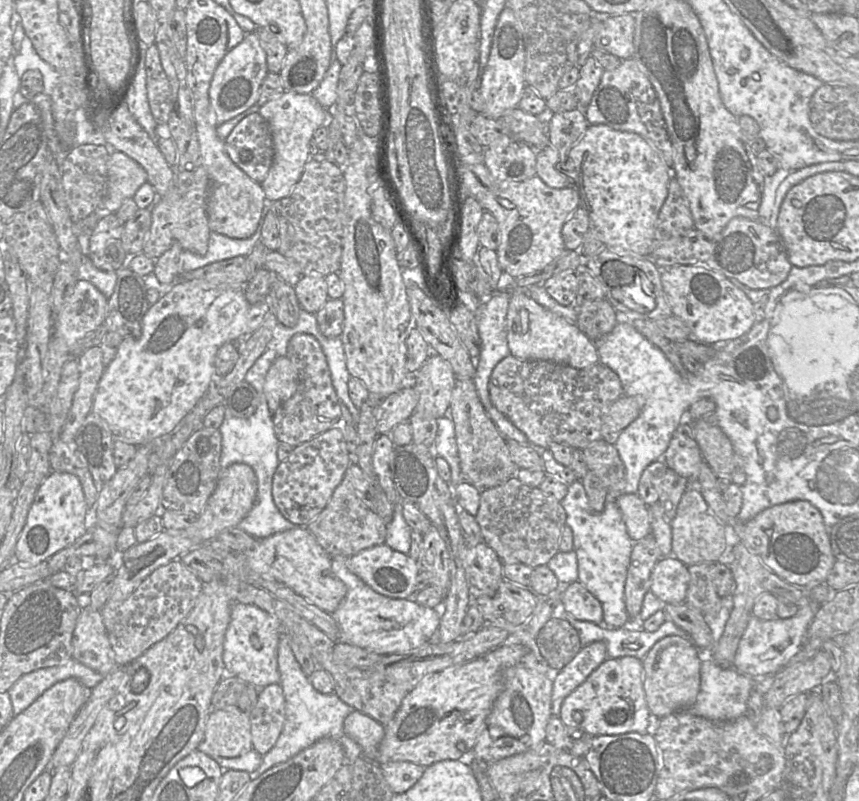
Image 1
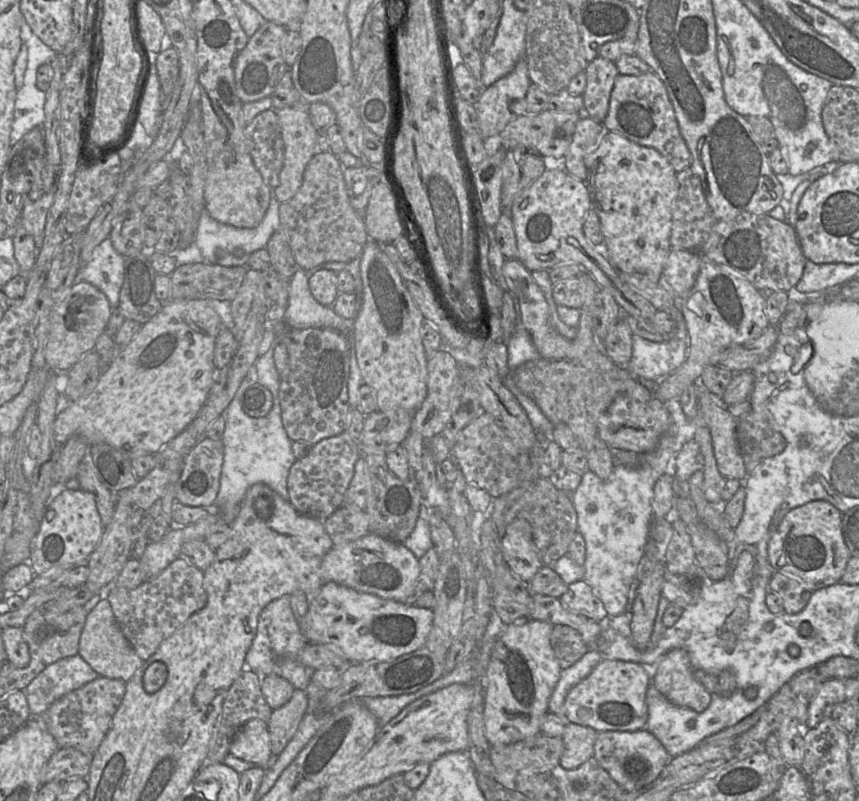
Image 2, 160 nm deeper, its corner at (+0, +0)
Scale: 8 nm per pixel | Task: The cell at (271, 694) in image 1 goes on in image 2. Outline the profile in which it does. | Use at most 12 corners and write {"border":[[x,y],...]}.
{"border":[[305,691],[273,710],[267,722],[272,755],[286,747],[307,712]]}

